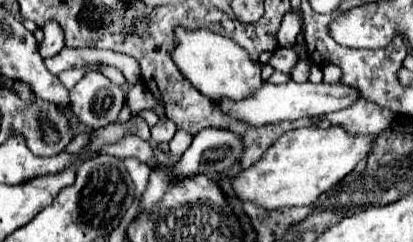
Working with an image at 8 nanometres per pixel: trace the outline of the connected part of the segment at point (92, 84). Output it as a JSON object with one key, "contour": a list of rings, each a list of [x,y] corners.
{"contour":[[[89,71],[71,91],[71,111],[89,129],[101,129],[115,123],[125,105],[123,91],[103,73]]]}

